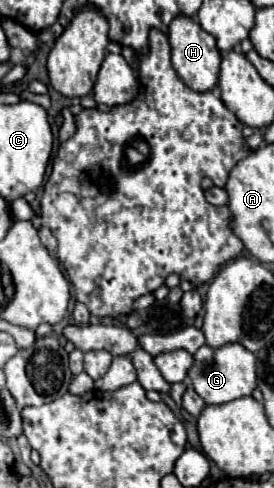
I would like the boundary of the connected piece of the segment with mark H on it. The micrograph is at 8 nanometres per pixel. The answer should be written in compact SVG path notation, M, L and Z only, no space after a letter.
M175 18L169 26L169 44L171 44L171 60L173 68L177 70L179 78L195 92L209 92L217 86L219 78L219 64L221 64L221 52L215 46L215 38L201 30L199 22L195 18Z

